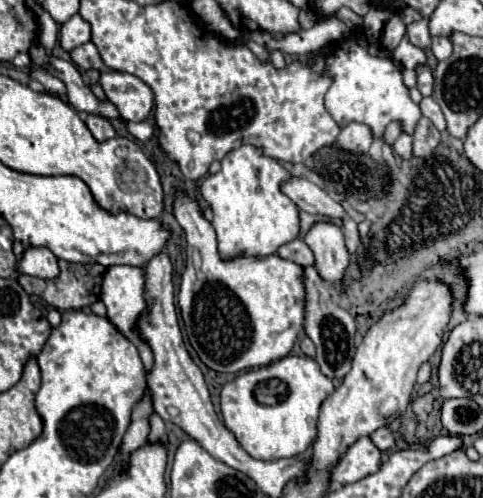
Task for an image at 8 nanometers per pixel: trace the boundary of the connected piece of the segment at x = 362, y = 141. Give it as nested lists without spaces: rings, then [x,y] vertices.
[[[353,122],[341,130],[337,144],[341,144],[341,148],[345,148],[349,152],[367,152],[369,146],[373,144],[373,140],[375,140],[373,132],[367,124]]]

